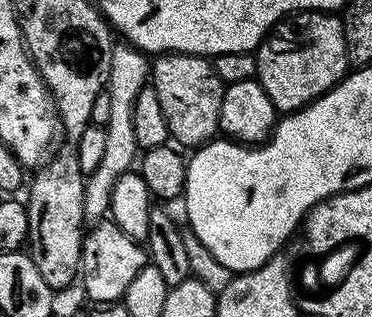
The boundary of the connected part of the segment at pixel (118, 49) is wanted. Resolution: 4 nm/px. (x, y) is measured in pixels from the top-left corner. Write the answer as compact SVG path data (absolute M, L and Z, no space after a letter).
M119 43L111 50L109 59L109 79L105 91L109 95L109 123L104 126L106 131L104 154L96 171L88 174L83 186L84 216L91 221L100 220L110 210L111 191L117 179L128 172L136 162L139 148L133 130L135 101L141 90L148 88L151 75L151 61L148 54L134 49L129 44Z

